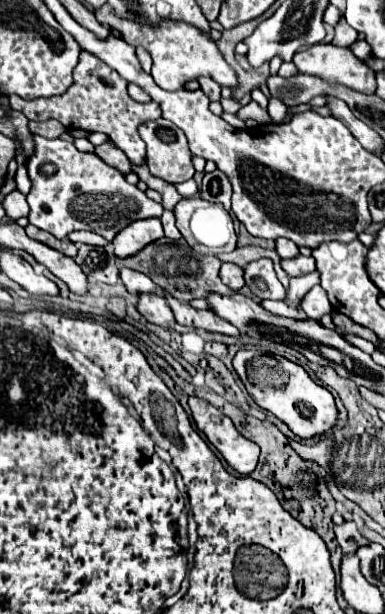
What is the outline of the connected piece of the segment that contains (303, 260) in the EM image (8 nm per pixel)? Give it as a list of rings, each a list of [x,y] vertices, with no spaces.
[[[296,256],[296,258],[290,258],[290,260],[282,260],[280,266],[290,277],[308,274],[316,268],[312,256]]]

